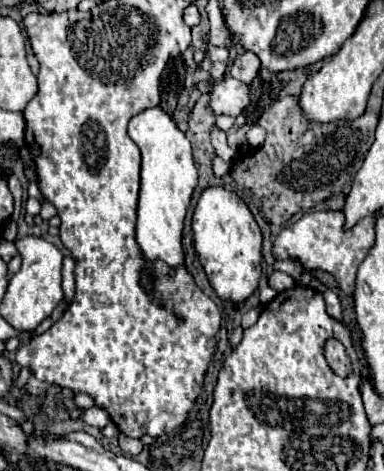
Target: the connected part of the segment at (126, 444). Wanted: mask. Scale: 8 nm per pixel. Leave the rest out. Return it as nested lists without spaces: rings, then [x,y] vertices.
[[[120,433],[118,441],[120,441],[120,449],[122,449],[124,453],[128,453],[128,455],[138,455],[138,453],[142,451],[142,447],[144,447],[140,439],[132,439],[132,437],[124,435],[124,433]]]

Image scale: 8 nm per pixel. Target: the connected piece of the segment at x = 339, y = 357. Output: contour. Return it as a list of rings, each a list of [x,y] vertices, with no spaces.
[[[328,339],[326,341],[326,345],[324,345],[324,357],[326,357],[330,369],[338,377],[348,377],[352,373],[352,365],[350,365],[346,347],[338,339]]]

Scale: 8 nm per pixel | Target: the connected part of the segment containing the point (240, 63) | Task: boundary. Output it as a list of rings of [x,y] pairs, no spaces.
[[[251,51],[238,55],[230,70],[230,76],[249,85],[258,76],[260,60]]]

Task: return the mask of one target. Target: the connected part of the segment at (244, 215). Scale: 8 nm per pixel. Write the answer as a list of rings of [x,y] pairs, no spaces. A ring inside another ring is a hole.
[[[208,187],[194,209],[192,231],[196,253],[218,297],[232,303],[242,303],[248,299],[258,289],[262,263],[262,231],[248,205],[234,191],[226,191],[224,187]]]

